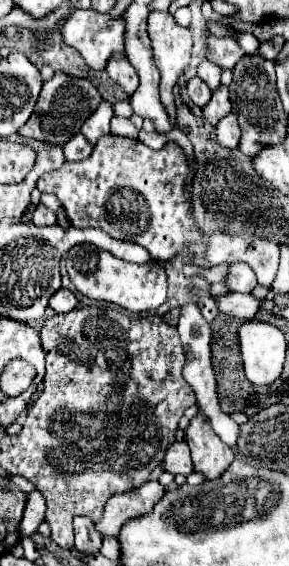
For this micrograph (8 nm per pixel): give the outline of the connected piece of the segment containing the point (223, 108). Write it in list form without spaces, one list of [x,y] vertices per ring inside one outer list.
[[[222,85],[218,91],[214,91],[210,103],[202,109],[204,111],[204,117],[208,123],[216,125],[222,117],[226,117],[230,111],[232,111],[232,105],[230,105],[230,97],[228,97],[228,87]]]

